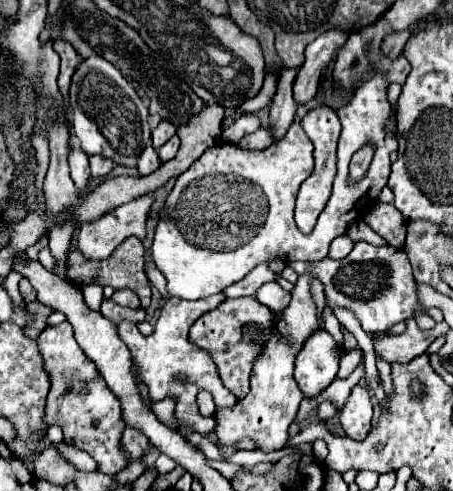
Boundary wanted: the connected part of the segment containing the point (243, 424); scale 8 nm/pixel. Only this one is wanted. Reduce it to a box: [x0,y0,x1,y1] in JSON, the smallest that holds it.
[215,275,317,457]

